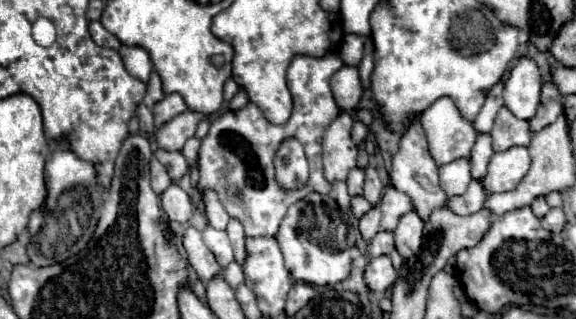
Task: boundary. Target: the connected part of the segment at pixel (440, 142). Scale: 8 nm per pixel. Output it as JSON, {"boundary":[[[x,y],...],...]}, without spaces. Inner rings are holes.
{"boundary":[[[440,97],[424,113],[420,113],[430,153],[436,165],[470,157],[470,151],[478,139],[478,131],[472,121],[466,121],[450,97]]]}

